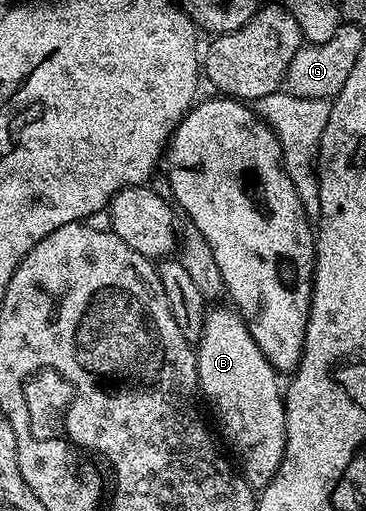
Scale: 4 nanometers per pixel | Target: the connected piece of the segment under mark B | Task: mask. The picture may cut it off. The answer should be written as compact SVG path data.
M223 307L207 312L207 318L203 321L203 335L197 344L195 364L199 370L199 389L202 398L207 398L207 403L211 406L216 421L219 422L218 434L221 439L223 434L222 442L224 444L227 442L231 446L230 454L243 480L256 489L267 487L281 465L287 440L287 405L281 383L279 387L280 372L276 371L274 365L265 357L265 353L261 353L257 341L253 341L238 311L234 309L226 311Z

